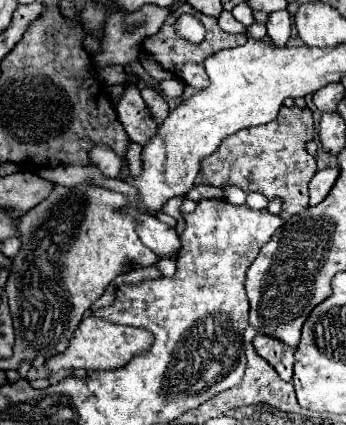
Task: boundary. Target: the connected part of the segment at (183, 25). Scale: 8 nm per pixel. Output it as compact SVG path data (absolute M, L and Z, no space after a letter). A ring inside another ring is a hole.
M182 14L178 20L176 20L176 32L186 38L186 40L192 40L192 42L198 42L204 38L204 26L200 24L200 20L196 20L194 16L190 14Z

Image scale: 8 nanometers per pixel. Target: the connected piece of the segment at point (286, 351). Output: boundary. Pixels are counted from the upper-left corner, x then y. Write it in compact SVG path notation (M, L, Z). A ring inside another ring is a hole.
M258 334L254 338L254 348L256 352L260 352L260 356L264 356L264 360L268 360L274 366L274 370L282 380L292 380L294 350L296 350L294 346L288 346L274 336Z

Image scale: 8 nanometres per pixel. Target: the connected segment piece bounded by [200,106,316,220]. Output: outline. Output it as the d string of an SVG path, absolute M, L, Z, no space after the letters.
M282 106L276 120L240 130L226 140L220 148L200 162L200 172L210 186L224 188L228 184L242 188L246 194L260 192L268 200L280 198L280 218L288 220L308 206L308 182L316 174L316 158L306 152L306 144L314 140L314 120L308 108Z

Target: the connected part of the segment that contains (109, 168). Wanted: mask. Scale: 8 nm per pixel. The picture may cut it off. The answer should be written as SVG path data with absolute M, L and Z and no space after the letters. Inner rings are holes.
M96 146L92 152L90 152L90 164L98 166L106 176L110 178L116 178L120 168L122 168L122 160L108 148L108 146Z

